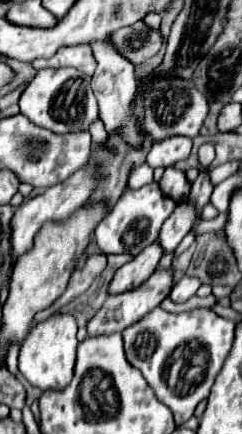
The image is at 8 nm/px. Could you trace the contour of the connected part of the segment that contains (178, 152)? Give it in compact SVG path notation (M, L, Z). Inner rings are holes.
M176 135L176 137L166 137L162 141L156 141L146 157L146 163L150 167L170 167L176 161L182 161L190 155L192 149L192 139Z

